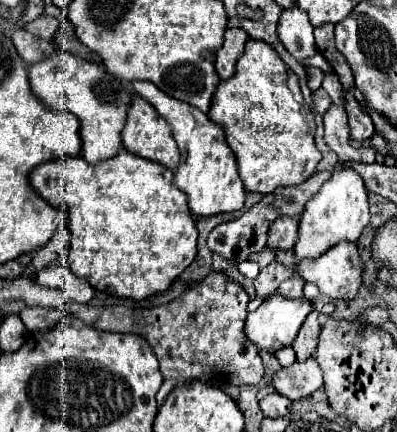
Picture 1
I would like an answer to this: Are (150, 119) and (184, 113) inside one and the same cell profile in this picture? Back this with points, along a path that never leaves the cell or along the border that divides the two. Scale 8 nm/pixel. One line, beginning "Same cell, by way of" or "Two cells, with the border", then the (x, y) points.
Two cells, with the border (136, 94), (140, 95), (145, 101), (148, 101), (157, 110), (157, 113), (171, 126), (173, 137), (181, 150), (181, 162), (179, 168), (174, 172)

